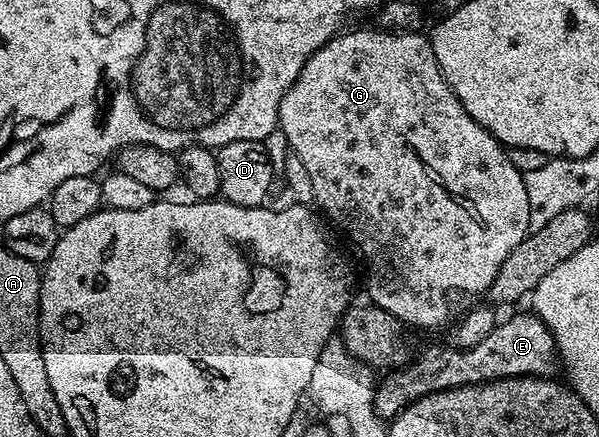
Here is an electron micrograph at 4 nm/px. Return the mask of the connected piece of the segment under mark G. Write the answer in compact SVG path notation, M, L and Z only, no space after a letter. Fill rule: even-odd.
M376 27L357 29L354 33L338 33L307 59L303 71L299 71L295 83L283 95L277 112L277 123L279 130L287 137L291 152L303 161L311 175L314 202L321 204L322 211L361 248L369 264L368 300L406 326L409 324L418 325L421 329L437 329L449 317L449 293L484 294L495 275L499 275L507 255L511 255L511 251L515 251L515 247L519 247L519 243L523 243L523 239L529 236L531 224L522 173L511 167L506 146L483 127L479 127L471 115L467 115L463 103L459 103L455 91L441 74L432 40L428 36L421 36L420 32L390 33Z

